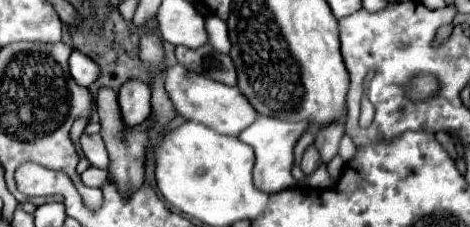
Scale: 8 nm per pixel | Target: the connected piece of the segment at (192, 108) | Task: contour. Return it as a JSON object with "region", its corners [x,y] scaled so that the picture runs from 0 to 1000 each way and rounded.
{"region":[[[370,282],[357,300],[349,388],[383,511],[409,537],[426,537],[468,590],[506,599],[519,564],[528,564],[545,529],[545,485],[536,476],[536,458],[528,458],[528,441],[519,441],[515,405],[502,379],[468,370],[443,335],[400,308],[387,282]]]}

